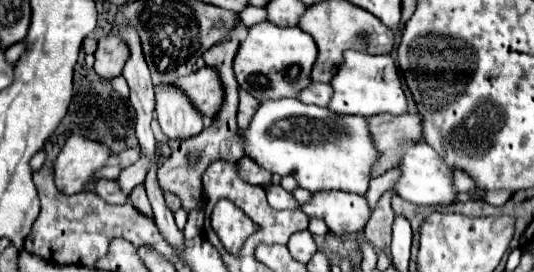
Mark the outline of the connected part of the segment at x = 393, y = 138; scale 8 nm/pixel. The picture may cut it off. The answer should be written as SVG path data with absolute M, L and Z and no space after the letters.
M375 114L367 118L371 140L379 152L379 160L371 168L371 178L385 174L393 168L401 156L401 140L421 140L421 116L419 114Z

